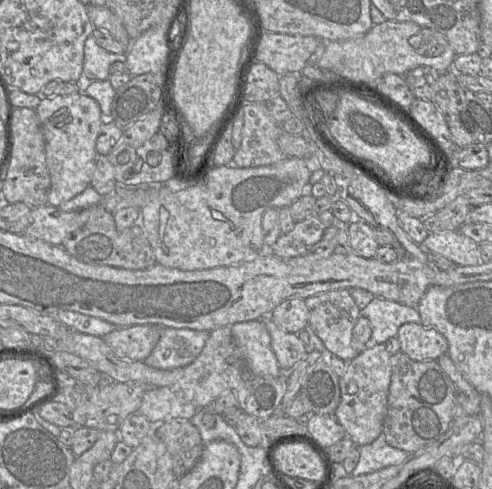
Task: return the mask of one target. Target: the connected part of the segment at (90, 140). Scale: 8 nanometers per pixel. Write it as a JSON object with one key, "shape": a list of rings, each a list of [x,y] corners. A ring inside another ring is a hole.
{"shape":[[[81,93],[42,98],[36,113],[44,135],[51,179],[48,205],[59,207],[91,186],[97,159],[96,141],[106,118],[97,101]]]}

